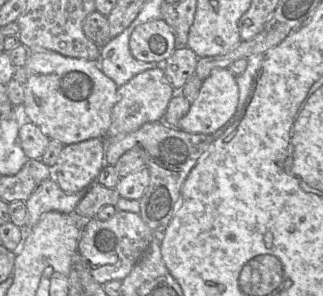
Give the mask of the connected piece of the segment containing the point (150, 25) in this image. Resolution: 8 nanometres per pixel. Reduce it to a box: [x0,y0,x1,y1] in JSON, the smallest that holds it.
[129,19,176,61]

